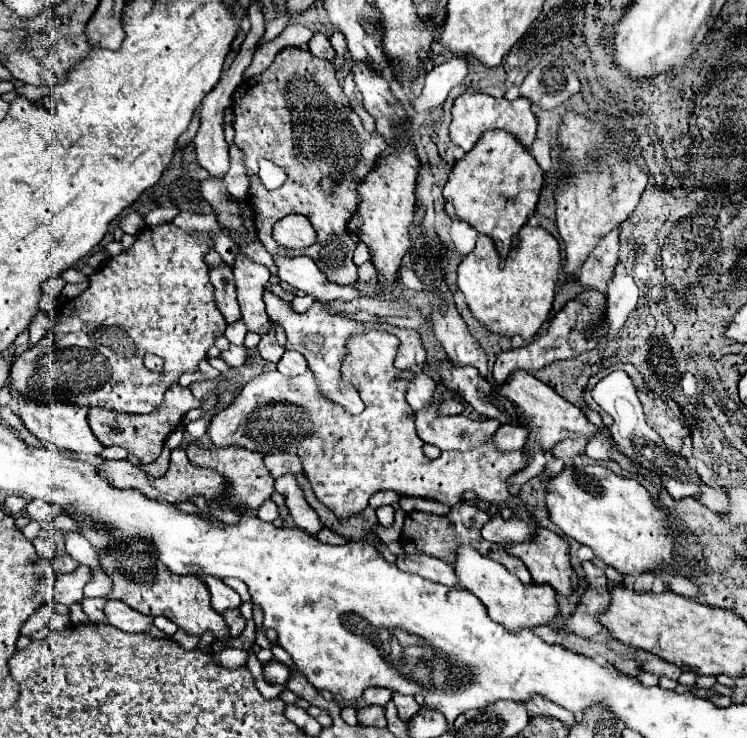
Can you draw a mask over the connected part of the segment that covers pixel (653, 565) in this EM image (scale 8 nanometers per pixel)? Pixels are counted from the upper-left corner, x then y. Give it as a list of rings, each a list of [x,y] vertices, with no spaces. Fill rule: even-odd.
[[[582,465],[582,467],[564,467],[558,475],[546,481],[546,509],[550,519],[572,539],[582,545],[588,545],[606,565],[614,567],[622,575],[636,575],[642,571],[658,571],[662,565],[674,561],[674,533],[676,527],[670,527],[668,517],[658,509],[650,493],[636,481],[626,479],[602,465]]]

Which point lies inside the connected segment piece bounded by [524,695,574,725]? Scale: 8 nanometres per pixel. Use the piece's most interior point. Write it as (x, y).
(537, 705)

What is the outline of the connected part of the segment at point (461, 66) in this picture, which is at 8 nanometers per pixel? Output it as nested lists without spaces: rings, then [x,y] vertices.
[[[464,55],[448,57],[428,73],[422,95],[412,99],[412,107],[416,111],[426,111],[442,105],[448,93],[456,85],[460,85],[466,79],[466,75],[468,75],[468,57]]]

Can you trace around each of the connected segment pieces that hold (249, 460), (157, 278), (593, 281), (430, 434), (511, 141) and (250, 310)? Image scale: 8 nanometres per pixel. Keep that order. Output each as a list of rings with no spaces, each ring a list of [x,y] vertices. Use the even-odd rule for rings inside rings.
[[[194,443],[190,447],[186,447],[186,453],[188,453],[188,459],[190,459],[190,463],[194,467],[214,469],[214,471],[218,471],[226,479],[226,497],[224,497],[224,503],[230,509],[240,511],[242,515],[256,513],[258,507],[266,499],[270,499],[270,495],[274,493],[274,479],[272,479],[270,471],[262,463],[262,457],[264,455],[250,453],[250,451],[242,451],[240,447],[224,447],[224,449],[210,447],[210,449],[204,451],[204,449],[196,447]]]
[[[176,225],[146,227],[134,241],[134,245],[112,257],[100,271],[90,275],[90,287],[68,301],[66,307],[74,307],[54,319],[50,333],[16,357],[12,363],[12,389],[46,403],[48,399],[62,399],[84,407],[104,407],[122,413],[150,413],[162,399],[164,391],[178,381],[186,371],[196,371],[200,359],[214,345],[214,337],[224,333],[226,321],[214,303],[214,287],[210,283],[210,269],[204,263],[204,255],[214,247],[212,233],[184,231]],[[78,309],[88,313],[78,315]],[[158,353],[164,357],[162,371],[148,371],[144,367],[144,355]]]
[[[612,229],[600,239],[598,247],[588,255],[578,275],[578,281],[586,289],[606,291],[606,281],[612,277],[618,261],[618,243],[620,243],[620,229]]]
[[[430,403],[422,411],[416,413],[416,431],[424,439],[424,443],[436,445],[438,449],[470,449],[482,443],[486,437],[494,435],[500,427],[500,423],[495,419],[470,419],[470,417],[440,417],[438,415],[438,405]]]
[[[486,131],[482,135],[482,139],[478,141],[478,145],[472,151],[468,151],[464,159],[456,161],[456,165],[452,167],[450,179],[444,187],[446,213],[452,219],[460,219],[460,221],[470,223],[482,235],[492,237],[498,253],[502,257],[506,257],[512,249],[512,237],[522,229],[522,225],[526,225],[528,217],[536,209],[542,183],[544,183],[544,173],[542,173],[540,165],[536,163],[536,159],[530,155],[530,151],[512,133],[508,133],[508,131]]]
[[[242,253],[236,255],[236,263],[232,271],[236,279],[236,293],[242,311],[242,321],[246,323],[248,331],[260,335],[262,331],[266,331],[266,323],[270,323],[262,303],[264,285],[270,279],[270,271],[264,265],[252,263]]]

